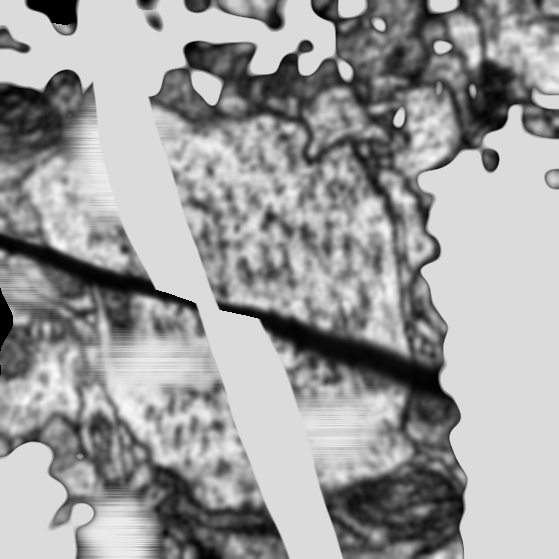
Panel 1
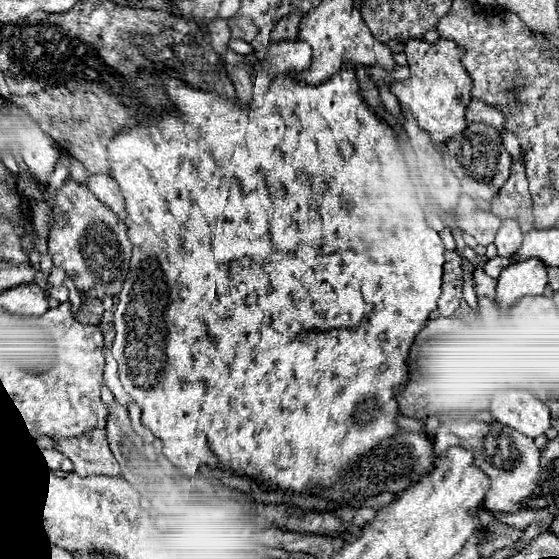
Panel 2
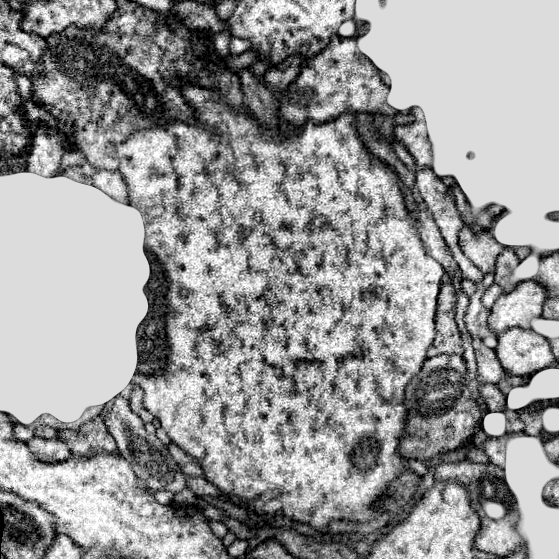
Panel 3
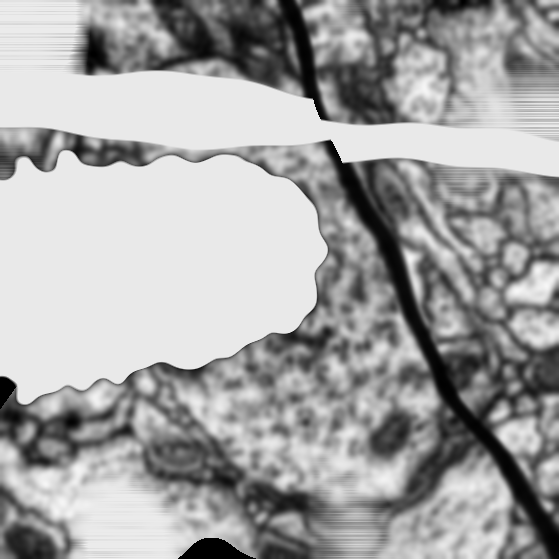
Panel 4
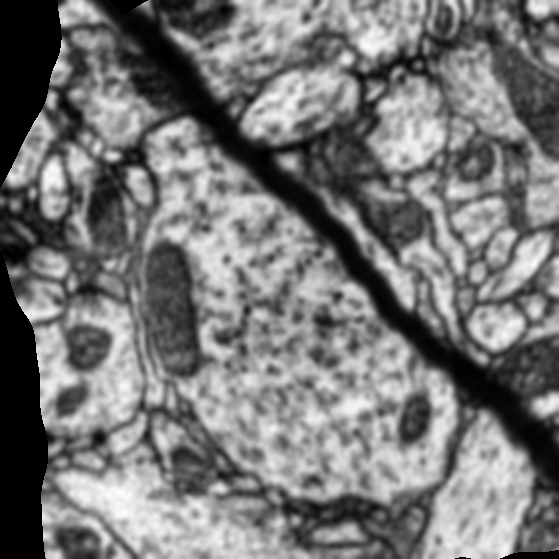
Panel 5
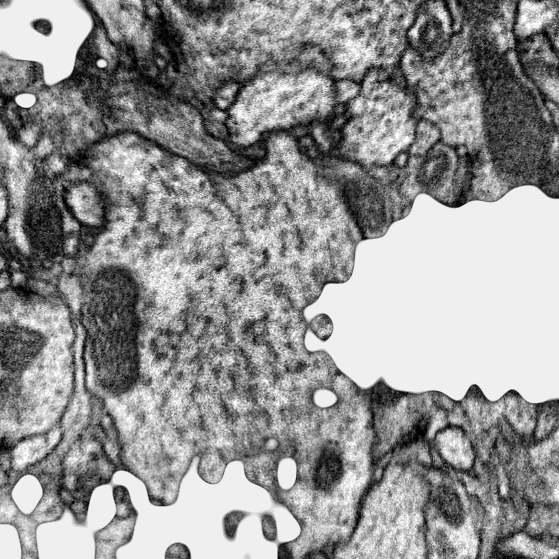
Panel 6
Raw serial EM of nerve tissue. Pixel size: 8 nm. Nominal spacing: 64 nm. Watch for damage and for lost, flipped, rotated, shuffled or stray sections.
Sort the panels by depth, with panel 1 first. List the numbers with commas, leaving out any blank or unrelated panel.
1, 2, 3, 4, 5, 6

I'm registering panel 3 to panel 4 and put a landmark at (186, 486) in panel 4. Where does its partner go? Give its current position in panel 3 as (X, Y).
(164, 508)

